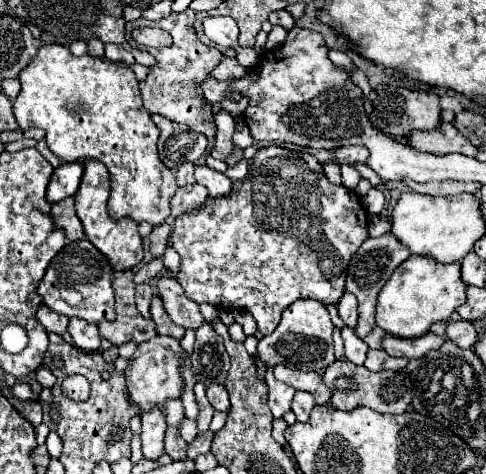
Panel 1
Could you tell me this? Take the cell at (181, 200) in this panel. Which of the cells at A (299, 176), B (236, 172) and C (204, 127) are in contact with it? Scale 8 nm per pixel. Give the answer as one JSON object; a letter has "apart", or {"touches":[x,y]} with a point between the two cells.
{"A":{"touches":[194,208]},"B":"apart","C":"apart"}

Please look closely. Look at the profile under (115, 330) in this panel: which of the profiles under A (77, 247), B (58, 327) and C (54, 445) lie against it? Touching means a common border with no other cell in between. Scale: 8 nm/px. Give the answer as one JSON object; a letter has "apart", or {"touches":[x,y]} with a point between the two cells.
{"A":{"touches":[114,304]},"B":"apart","C":"apart"}

